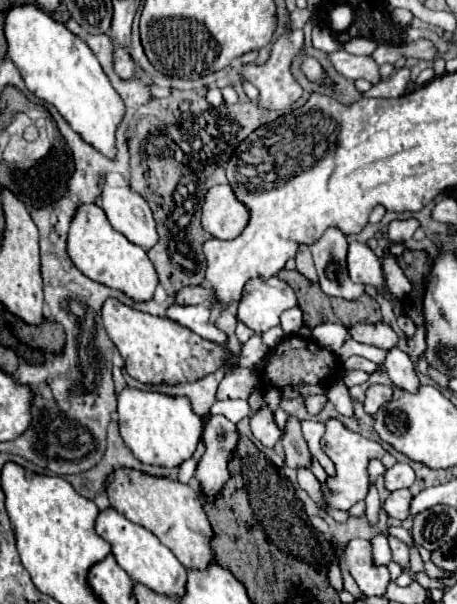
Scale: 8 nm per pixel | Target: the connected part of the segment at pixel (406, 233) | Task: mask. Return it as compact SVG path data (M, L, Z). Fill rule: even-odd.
M404 219L404 221L392 221L390 227L388 227L388 237L394 241L394 243L400 243L400 241L406 241L406 239L412 239L414 231L420 227L420 221L418 219Z

